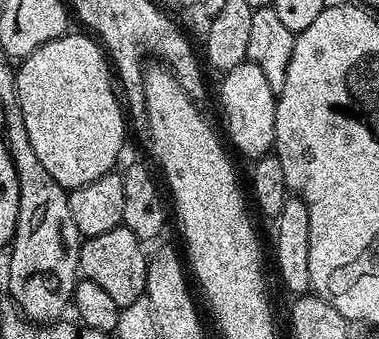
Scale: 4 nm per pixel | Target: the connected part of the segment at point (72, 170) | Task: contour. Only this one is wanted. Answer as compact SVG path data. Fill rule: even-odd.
M67 32L62 37L36 48L26 58L21 59L16 70L18 103L20 112L24 112L28 140L32 140L32 149L36 151L40 164L44 164L44 169L52 175L52 180L56 180L56 184L63 186L67 192L84 184L92 184L92 180L100 180L100 176L111 173L117 167L114 165L118 162L118 153L126 142L127 119L124 117L123 103L112 81L111 63L103 47L93 37L82 34Z

